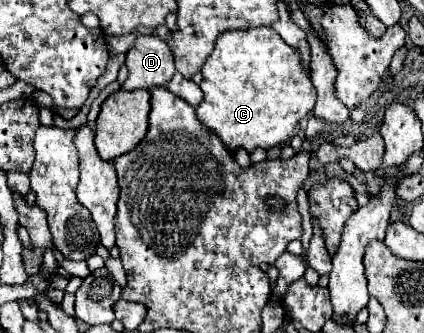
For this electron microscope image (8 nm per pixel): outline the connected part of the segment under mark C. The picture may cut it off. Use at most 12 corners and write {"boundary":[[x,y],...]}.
{"boundary":[[271,26],[217,38],[195,108],[231,150],[283,146],[317,92]]}

